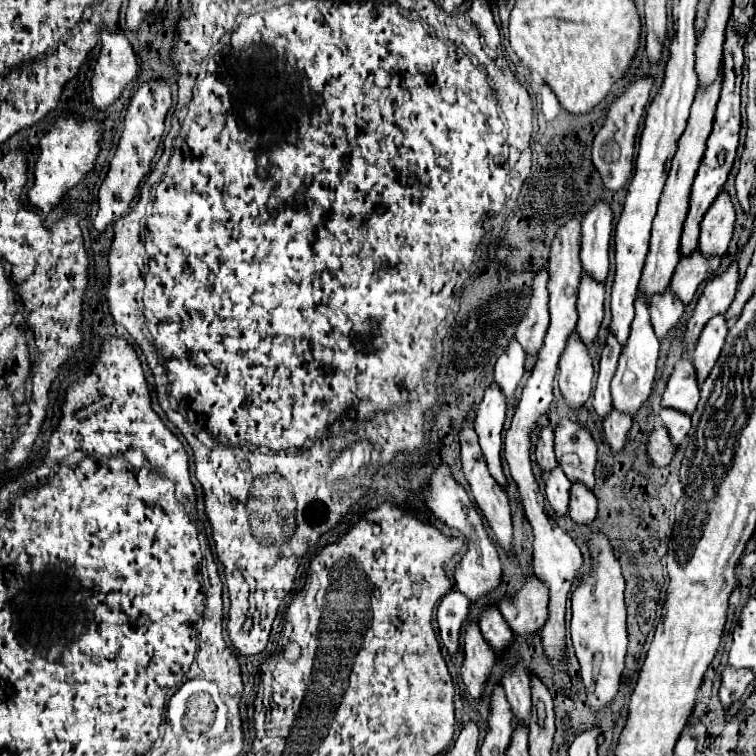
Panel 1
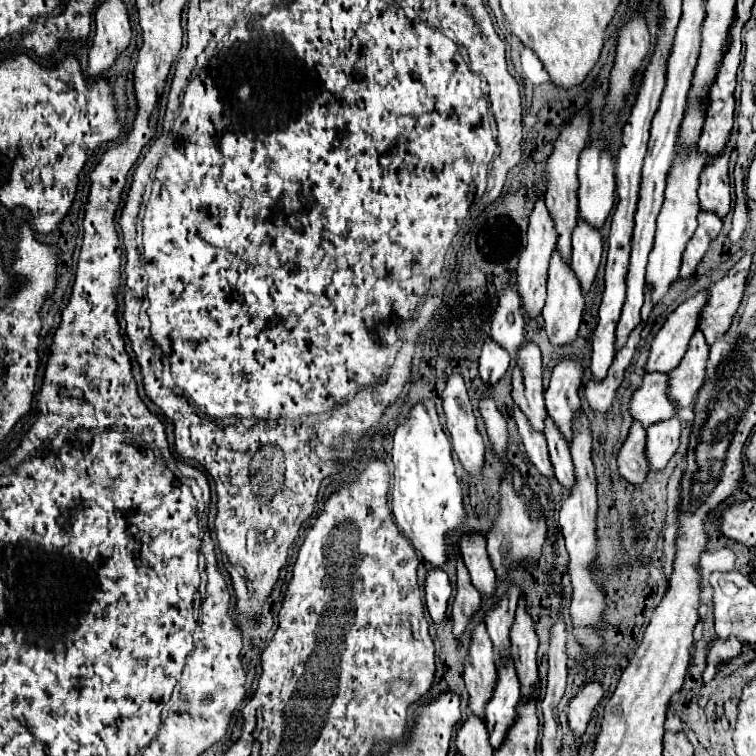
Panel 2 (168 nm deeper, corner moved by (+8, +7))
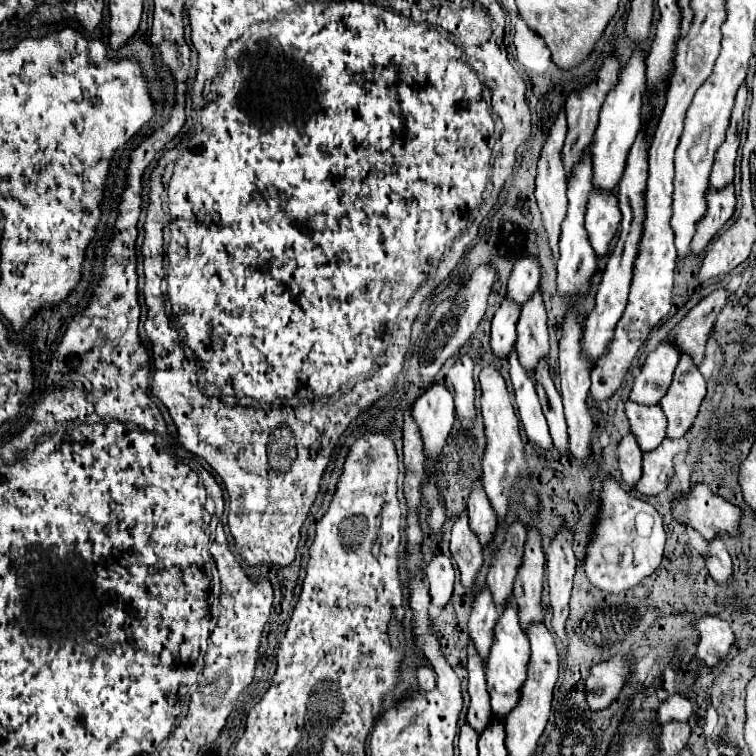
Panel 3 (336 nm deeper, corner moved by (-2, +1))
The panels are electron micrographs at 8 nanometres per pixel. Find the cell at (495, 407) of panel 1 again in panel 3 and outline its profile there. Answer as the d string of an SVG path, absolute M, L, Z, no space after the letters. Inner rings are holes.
M503 299L501 307L497 309L493 321L491 321L491 351L497 359L509 359L509 353L515 349L517 333L515 325L519 319L521 309L515 307L509 299Z

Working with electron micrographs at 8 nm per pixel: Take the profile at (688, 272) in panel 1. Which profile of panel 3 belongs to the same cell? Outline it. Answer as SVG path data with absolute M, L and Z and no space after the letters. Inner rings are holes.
M725 187L723 191L711 191L707 193L707 219L699 223L699 231L695 233L695 239L691 243L691 253L701 255L707 247L707 243L721 231L721 227L733 217L735 213L735 193L733 187Z

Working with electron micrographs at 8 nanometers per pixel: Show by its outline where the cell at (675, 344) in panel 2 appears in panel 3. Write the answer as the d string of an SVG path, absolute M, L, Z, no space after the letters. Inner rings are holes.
M663 341L655 351L651 351L645 359L641 375L637 375L633 381L631 399L643 405L659 403L673 381L673 371L679 363L679 357L681 351L671 341Z

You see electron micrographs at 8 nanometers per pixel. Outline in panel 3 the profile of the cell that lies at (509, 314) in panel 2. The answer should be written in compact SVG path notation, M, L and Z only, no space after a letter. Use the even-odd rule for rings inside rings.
M519 259L507 283L507 299L523 307L539 287L539 263L535 259Z

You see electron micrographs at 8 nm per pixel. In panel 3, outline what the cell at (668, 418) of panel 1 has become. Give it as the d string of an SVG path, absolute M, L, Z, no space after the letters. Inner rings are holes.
M665 437L657 449L647 451L643 455L643 477L635 489L643 495L659 495L663 489L667 489L669 479L673 477L675 457L687 451L689 441L685 437L681 439Z

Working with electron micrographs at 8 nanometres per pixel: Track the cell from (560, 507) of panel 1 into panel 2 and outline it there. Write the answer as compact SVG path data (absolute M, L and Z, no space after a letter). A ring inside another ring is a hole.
M513 405L513 419L517 423L517 431L521 435L521 441L525 445L529 459L533 461L533 465L541 471L541 475L553 477L553 465L549 461L549 449L545 445L545 435L541 431L533 429L529 419L521 413L521 409L517 405Z

